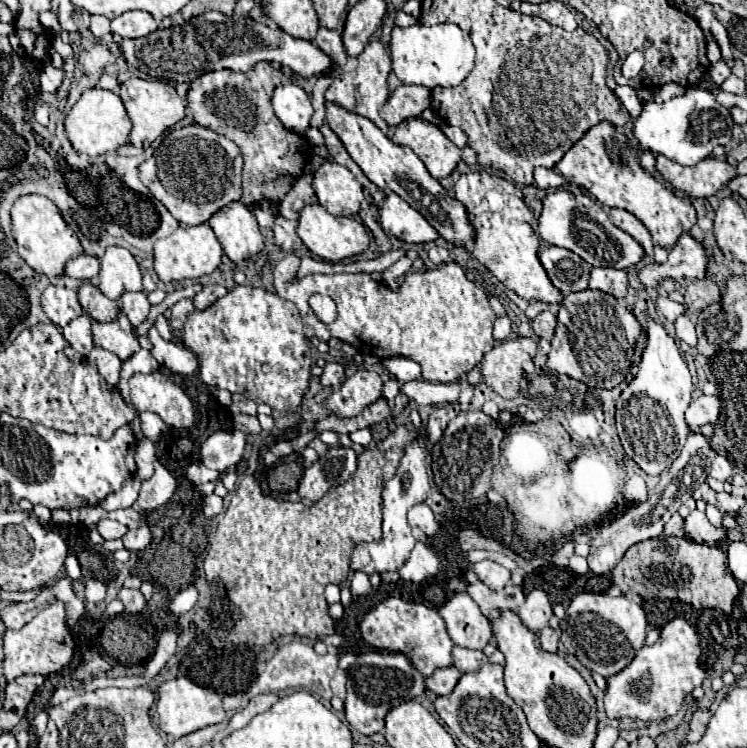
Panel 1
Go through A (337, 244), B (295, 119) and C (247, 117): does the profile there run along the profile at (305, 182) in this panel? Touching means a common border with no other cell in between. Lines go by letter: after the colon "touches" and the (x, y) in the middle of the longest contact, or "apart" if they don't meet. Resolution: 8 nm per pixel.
A: touches (304, 207)
B: apart
C: touches (291, 188)

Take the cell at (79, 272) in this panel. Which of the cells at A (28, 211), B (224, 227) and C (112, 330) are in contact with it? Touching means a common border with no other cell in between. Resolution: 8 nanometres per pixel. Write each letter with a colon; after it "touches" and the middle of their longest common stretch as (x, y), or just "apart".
A: touches (69, 260)
B: apart
C: apart

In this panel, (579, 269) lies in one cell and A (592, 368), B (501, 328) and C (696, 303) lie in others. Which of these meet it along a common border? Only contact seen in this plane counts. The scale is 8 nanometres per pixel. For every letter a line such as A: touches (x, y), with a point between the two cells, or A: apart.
A: touches (578, 291)
B: apart
C: apart

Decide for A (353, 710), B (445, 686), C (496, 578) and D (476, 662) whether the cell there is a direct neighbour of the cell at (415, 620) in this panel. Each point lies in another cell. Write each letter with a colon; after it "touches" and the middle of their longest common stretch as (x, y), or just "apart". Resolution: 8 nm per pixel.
A: touches (405, 655)
B: touches (437, 668)
C: apart
D: touches (451, 655)

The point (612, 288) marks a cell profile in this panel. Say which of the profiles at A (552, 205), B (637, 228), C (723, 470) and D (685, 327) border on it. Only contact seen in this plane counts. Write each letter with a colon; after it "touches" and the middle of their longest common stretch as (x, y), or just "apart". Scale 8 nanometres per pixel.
A: touches (610, 267)
B: apart
C: apart
D: apart

